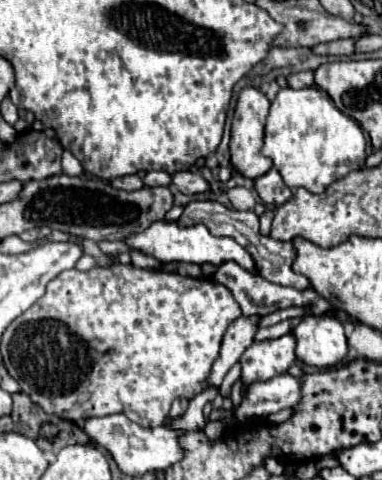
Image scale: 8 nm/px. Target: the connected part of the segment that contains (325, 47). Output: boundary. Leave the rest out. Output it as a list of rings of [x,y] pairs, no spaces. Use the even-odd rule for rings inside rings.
[[[358,37],[354,39],[338,39],[334,43],[322,43],[322,45],[316,45],[312,51],[318,53],[318,55],[352,55],[354,53],[354,43],[356,43]]]

